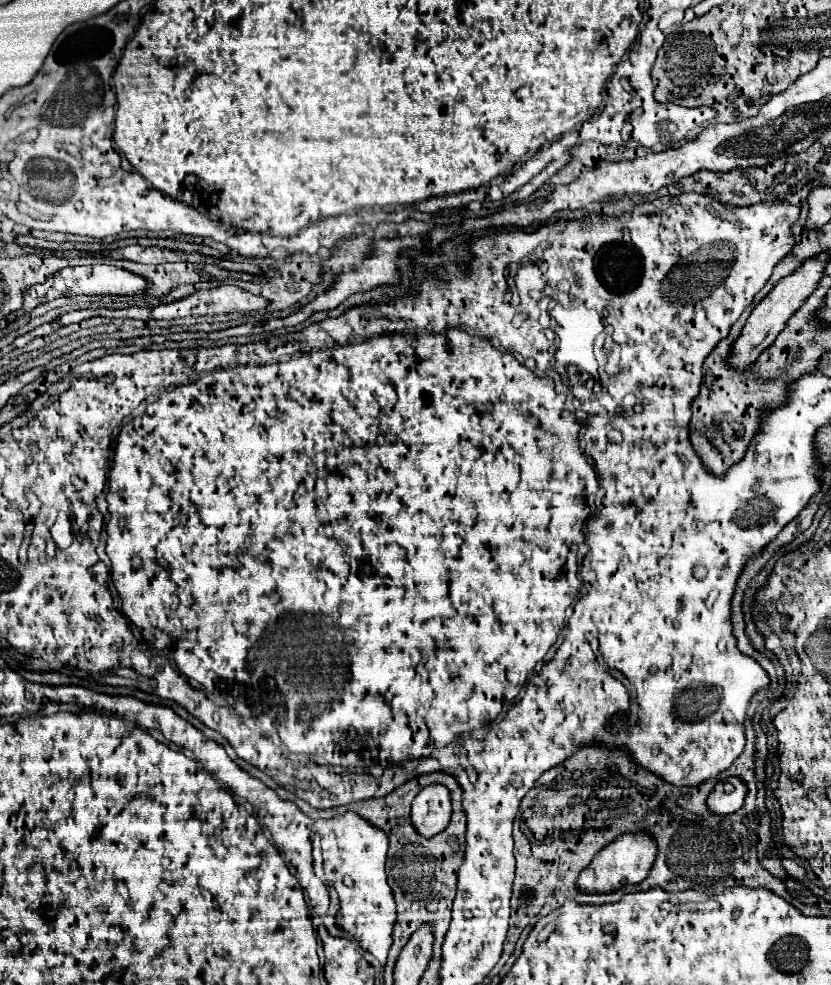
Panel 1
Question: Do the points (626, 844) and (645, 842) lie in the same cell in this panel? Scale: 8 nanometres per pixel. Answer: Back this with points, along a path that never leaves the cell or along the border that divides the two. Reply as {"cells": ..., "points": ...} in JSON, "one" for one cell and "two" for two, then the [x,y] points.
{"cells":"one","points":[[635,847]]}

